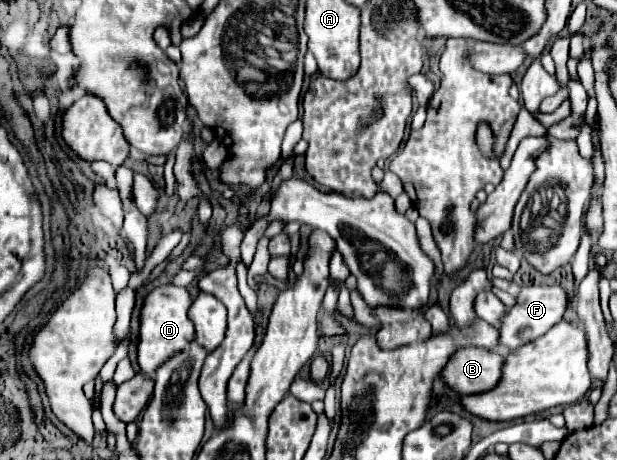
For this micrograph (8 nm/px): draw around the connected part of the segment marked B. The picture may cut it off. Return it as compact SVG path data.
M462 347L448 359L440 371L440 379L460 395L482 393L500 379L502 363L504 357L490 349Z

